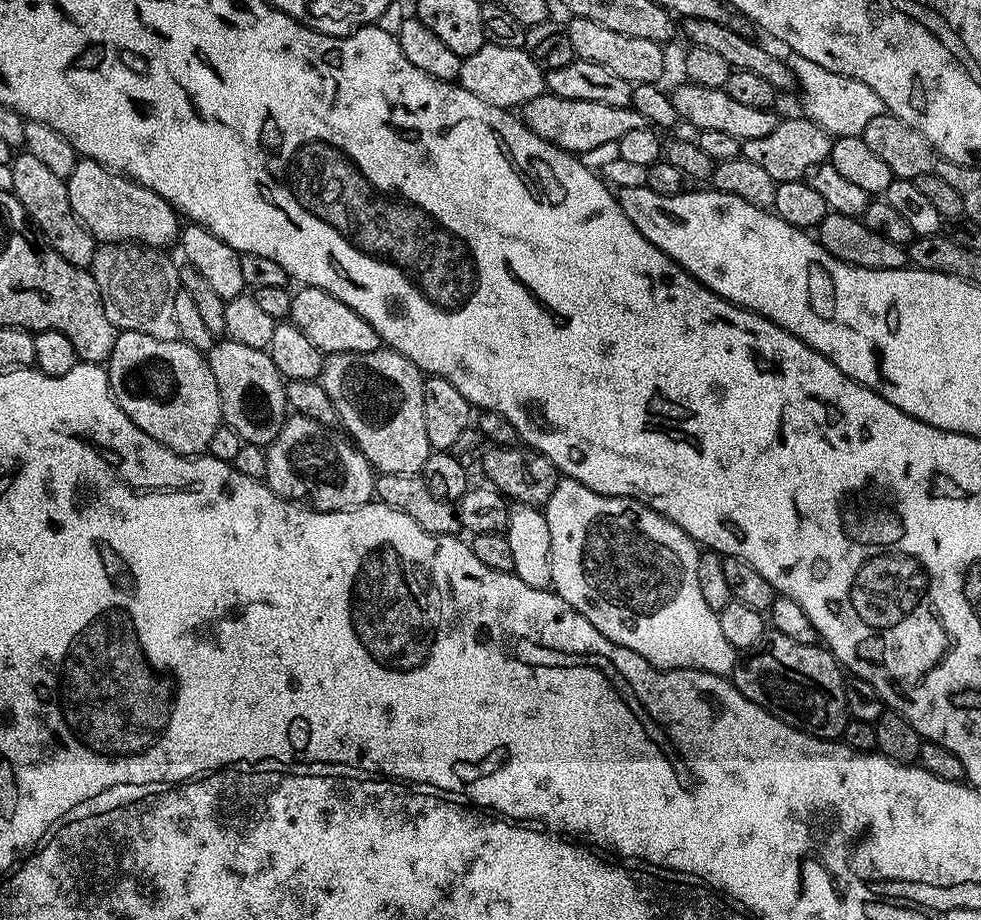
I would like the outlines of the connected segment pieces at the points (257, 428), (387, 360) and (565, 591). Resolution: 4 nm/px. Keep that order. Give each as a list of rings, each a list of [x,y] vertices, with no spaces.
[[[220,338],[213,343],[206,354],[210,374],[214,374],[214,382],[220,395],[220,415],[223,423],[229,424],[241,441],[246,444],[267,446],[282,430],[284,421],[290,415],[286,402],[286,383],[278,366],[268,357],[267,351],[254,346],[242,346],[242,342],[234,342]]]
[[[387,346],[373,352],[329,352],[319,381],[334,402],[343,431],[377,473],[416,474],[423,469],[430,451],[422,414],[425,377],[410,358]]]
[[[561,478],[558,486],[554,486],[554,494],[550,494],[550,502],[543,509],[546,522],[550,526],[550,546],[552,547],[552,582],[551,587],[578,614],[582,614],[597,630],[610,642],[622,646],[626,650],[634,650],[646,662],[650,662],[653,668],[671,670],[673,668],[697,668],[699,672],[713,672],[715,676],[727,677],[735,668],[738,659],[737,649],[726,642],[722,634],[722,626],[718,626],[718,614],[706,606],[706,598],[702,598],[702,589],[698,586],[698,558],[701,549],[691,536],[679,528],[674,522],[670,522],[661,512],[656,512],[643,504],[640,500],[631,500],[629,496],[603,496],[577,480]]]

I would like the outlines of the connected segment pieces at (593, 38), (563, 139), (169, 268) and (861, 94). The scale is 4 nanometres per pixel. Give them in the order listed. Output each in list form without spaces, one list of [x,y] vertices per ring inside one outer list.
[[[572,16],[569,21],[566,27],[575,59],[598,62],[598,66],[606,66],[606,70],[618,74],[618,78],[626,78],[626,82],[634,86],[656,84],[663,78],[665,49],[658,42],[650,38],[630,38],[630,34],[617,34],[614,30],[606,30],[606,26],[598,26],[598,22],[590,22],[590,18]]]
[[[551,94],[539,96],[523,104],[522,119],[531,132],[538,134],[538,138],[573,154],[596,150],[606,142],[622,139],[630,130],[649,127],[648,120],[642,118],[642,114],[638,114],[631,106],[623,108],[606,106],[603,102],[578,102],[574,98],[558,98]]]
[[[125,242],[101,243],[91,266],[106,318],[117,330],[141,332],[163,340],[179,340],[178,321],[174,318],[174,294],[180,283],[177,261],[168,257],[167,251],[148,244]]]
[[[791,51],[786,59],[796,76],[800,91],[802,90],[804,94],[805,115],[815,121],[820,128],[826,129],[829,135],[835,137],[863,135],[869,119],[883,115],[883,104],[873,97],[864,82],[858,82],[857,79],[838,74],[836,71],[828,71],[797,52]]]

